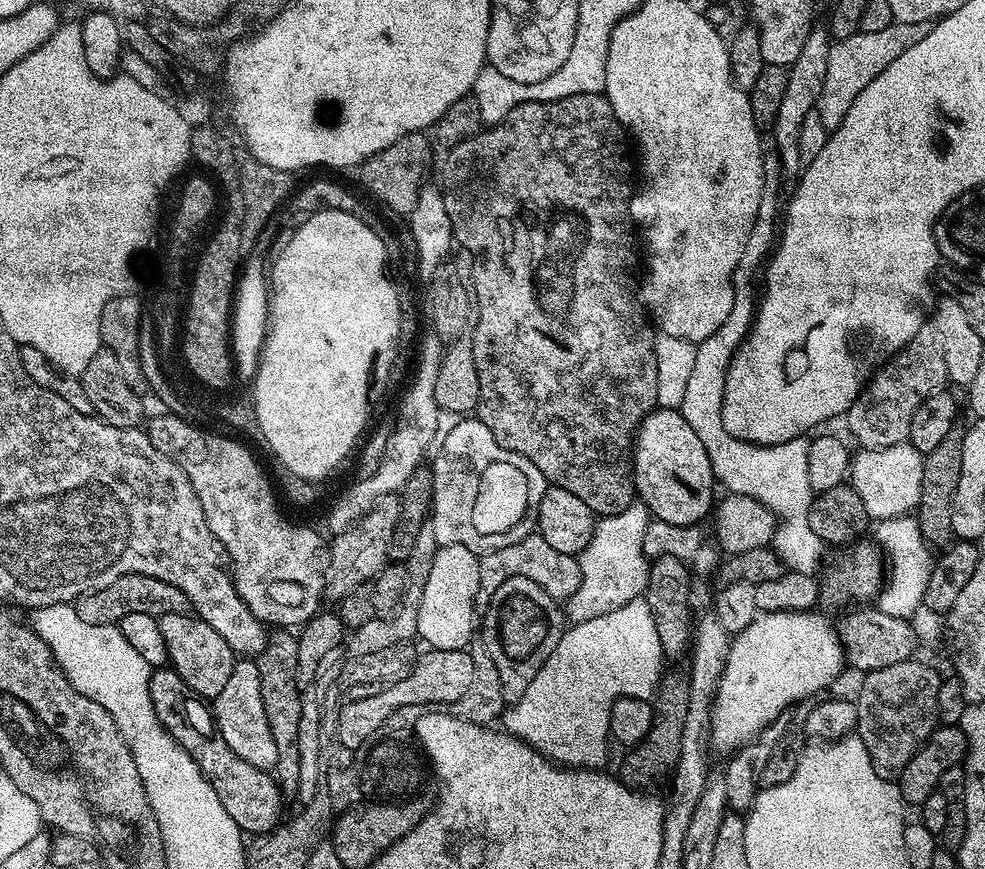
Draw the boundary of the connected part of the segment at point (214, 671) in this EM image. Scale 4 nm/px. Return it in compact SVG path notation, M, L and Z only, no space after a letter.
M188 612L162 614L158 619L170 667L180 675L182 682L186 682L186 686L202 698L215 698L222 694L222 686L226 686L234 663L234 653L226 644L226 638L222 638L214 626Z

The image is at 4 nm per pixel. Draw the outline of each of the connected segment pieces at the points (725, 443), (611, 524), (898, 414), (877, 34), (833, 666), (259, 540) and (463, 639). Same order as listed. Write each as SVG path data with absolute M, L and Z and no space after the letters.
M758 276L748 278L748 306L746 300L740 304L738 294L734 294L734 303L729 314L718 329L714 330L710 337L700 344L691 344L689 340L674 338L663 334L657 335L654 342L654 358L658 358L658 398L657 405L662 408L674 408L680 411L682 418L698 434L702 446L706 446L706 458L710 458L712 475L728 487L729 493L737 496L749 496L766 505L777 518L776 532L772 536L771 547L784 562L785 569L798 574L810 574L816 576L820 568L820 555L826 551L823 540L810 530L808 511L814 499L814 493L810 486L810 478L806 475L806 454L808 453L808 440L804 436L795 436L781 444L751 444L745 440L734 438L724 429L724 407L722 406L722 394L726 386L726 374L732 361L732 353L736 352L748 334L748 329L755 317L756 309L756 281Z
M634 502L613 516L601 516L596 529L578 557L580 585L566 602L566 616L572 624L581 624L590 618L602 618L618 606L641 599L648 587L649 557L644 555L644 535L650 519L648 507Z
M931 327L920 328L918 334L891 360L884 361L860 392L860 397L848 408L846 421L861 449L885 448L903 444L910 434L914 412L930 395L949 383L946 362Z
M893 21L883 30L856 32L850 38L835 41L828 49L826 75L822 84L822 94L814 109L825 131L831 132L839 126L853 105L854 99L878 76L890 66L896 58L900 58L906 50L910 50L932 29L932 22L913 22L902 24Z
M809 610L806 612L765 612L757 615L754 622L750 622L750 626L746 626L746 630L735 633L734 639L728 645L728 657L724 663L722 670L722 678L716 687L716 696L712 699L712 722L710 725L710 744L714 749L724 752L723 754L732 754L737 748L748 744L765 728L771 720L777 720L780 716L785 715L789 710L791 704L796 704L799 700L804 700L807 696L812 696L815 692L831 689L835 678L846 667L844 648L840 642L837 629L834 624L831 624L824 616L819 616L819 611Z
M163 415L147 421L150 442L173 460L194 486L210 530L228 553L232 582L242 602L265 625L299 629L322 608L320 600L328 578L326 540L324 544L314 529L291 524L280 513L276 496L250 449L228 436L199 428L191 419Z
M457 544L440 546L434 554L430 576L422 593L422 602L418 606L417 637L421 641L424 639L429 649L467 649L473 643L472 616L477 615L476 595L479 589L480 556L466 546Z

